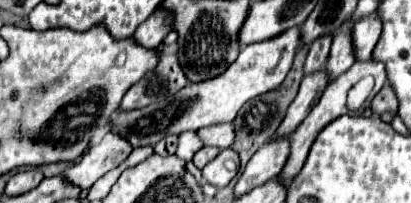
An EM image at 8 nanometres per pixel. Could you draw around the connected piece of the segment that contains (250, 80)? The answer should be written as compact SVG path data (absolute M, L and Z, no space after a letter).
M295 26L275 38L247 44L241 48L237 60L221 76L215 76L213 80L203 80L203 82L187 82L187 86L175 96L171 96L169 100L151 104L147 108L121 112L113 118L111 128L121 132L133 144L133 148L137 148L145 144L157 144L167 134L181 134L185 130L195 132L203 126L233 122L239 108L247 100L277 88L285 80L293 64L293 56L299 48L299 42L301 42L301 28Z

